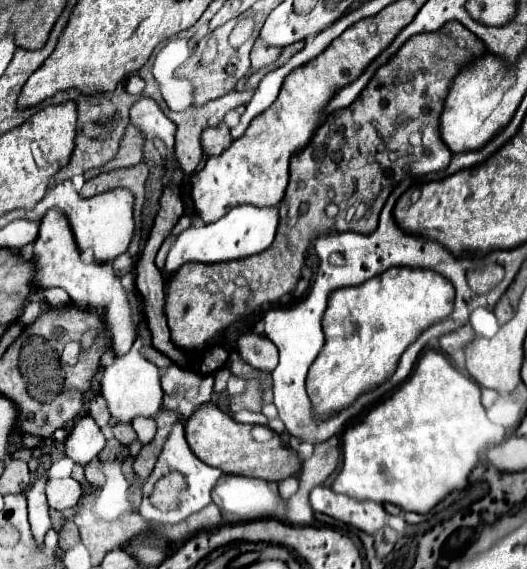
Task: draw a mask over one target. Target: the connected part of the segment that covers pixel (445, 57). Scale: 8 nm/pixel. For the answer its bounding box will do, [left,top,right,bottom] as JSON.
[164,22,486,356]

